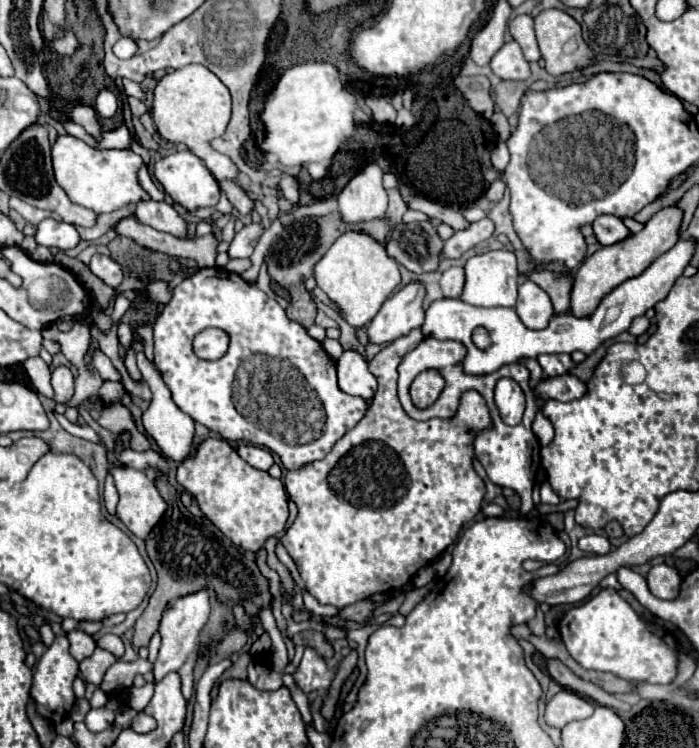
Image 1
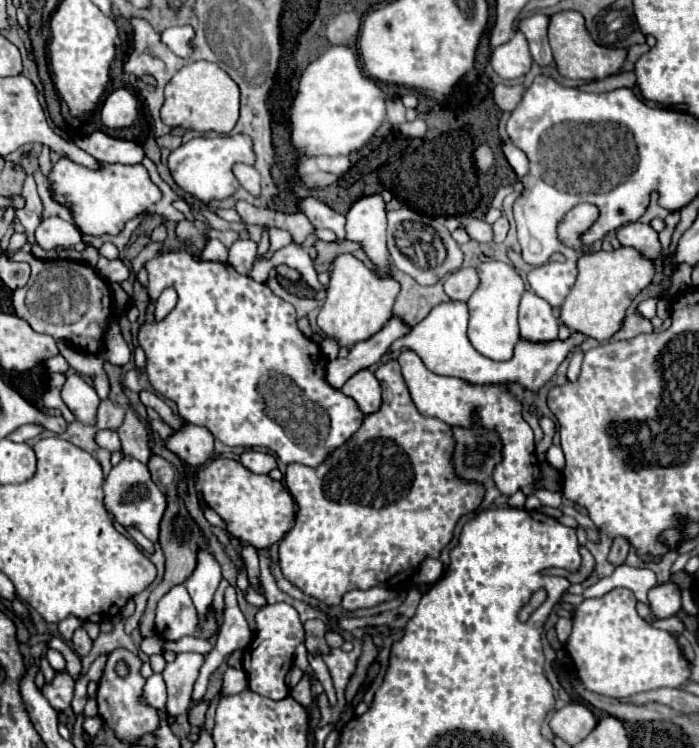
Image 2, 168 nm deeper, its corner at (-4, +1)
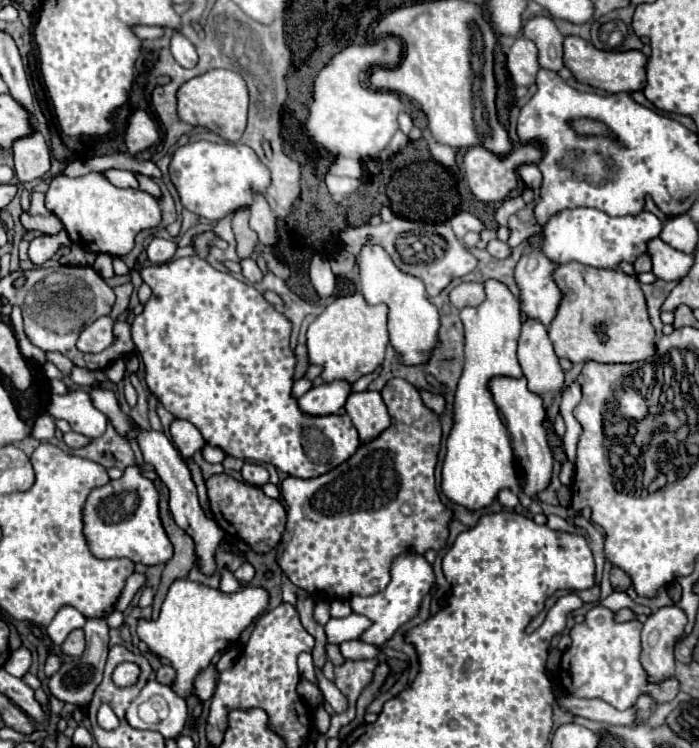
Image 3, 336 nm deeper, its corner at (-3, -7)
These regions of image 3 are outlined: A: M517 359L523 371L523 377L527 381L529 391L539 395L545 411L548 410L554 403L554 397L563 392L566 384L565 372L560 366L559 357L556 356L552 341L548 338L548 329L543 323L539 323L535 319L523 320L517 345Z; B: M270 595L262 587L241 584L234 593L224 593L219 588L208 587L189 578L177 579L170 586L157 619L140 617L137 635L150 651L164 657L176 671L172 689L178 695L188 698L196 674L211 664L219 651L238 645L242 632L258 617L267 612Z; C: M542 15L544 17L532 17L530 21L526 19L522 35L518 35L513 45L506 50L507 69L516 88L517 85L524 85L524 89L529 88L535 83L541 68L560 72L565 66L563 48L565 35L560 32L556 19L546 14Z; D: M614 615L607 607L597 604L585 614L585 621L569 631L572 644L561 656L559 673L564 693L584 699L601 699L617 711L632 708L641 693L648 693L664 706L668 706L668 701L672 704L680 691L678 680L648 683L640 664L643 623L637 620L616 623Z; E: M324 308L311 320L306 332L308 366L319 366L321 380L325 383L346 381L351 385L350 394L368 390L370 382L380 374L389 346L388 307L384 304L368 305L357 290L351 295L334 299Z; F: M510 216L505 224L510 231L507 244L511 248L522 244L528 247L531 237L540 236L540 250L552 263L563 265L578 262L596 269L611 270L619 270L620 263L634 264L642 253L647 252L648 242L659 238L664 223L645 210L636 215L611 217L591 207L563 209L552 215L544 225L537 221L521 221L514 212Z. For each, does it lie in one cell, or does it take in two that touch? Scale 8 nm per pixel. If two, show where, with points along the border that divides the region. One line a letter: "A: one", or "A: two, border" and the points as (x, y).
A: one
B: one
C: two, border (521, 35), (529, 38), (537, 48), (538, 61), (541, 67)
D: one
E: two, border (379, 367), (361, 376), (351, 386)
F: one

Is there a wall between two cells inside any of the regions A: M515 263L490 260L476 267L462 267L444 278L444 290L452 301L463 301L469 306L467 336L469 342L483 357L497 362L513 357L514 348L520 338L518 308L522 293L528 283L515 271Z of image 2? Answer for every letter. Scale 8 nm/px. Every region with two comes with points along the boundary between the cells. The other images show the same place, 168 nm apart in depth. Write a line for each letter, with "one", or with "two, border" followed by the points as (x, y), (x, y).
A: two, border (476, 269), (479, 279), (478, 284), (470, 297), (465, 301)

